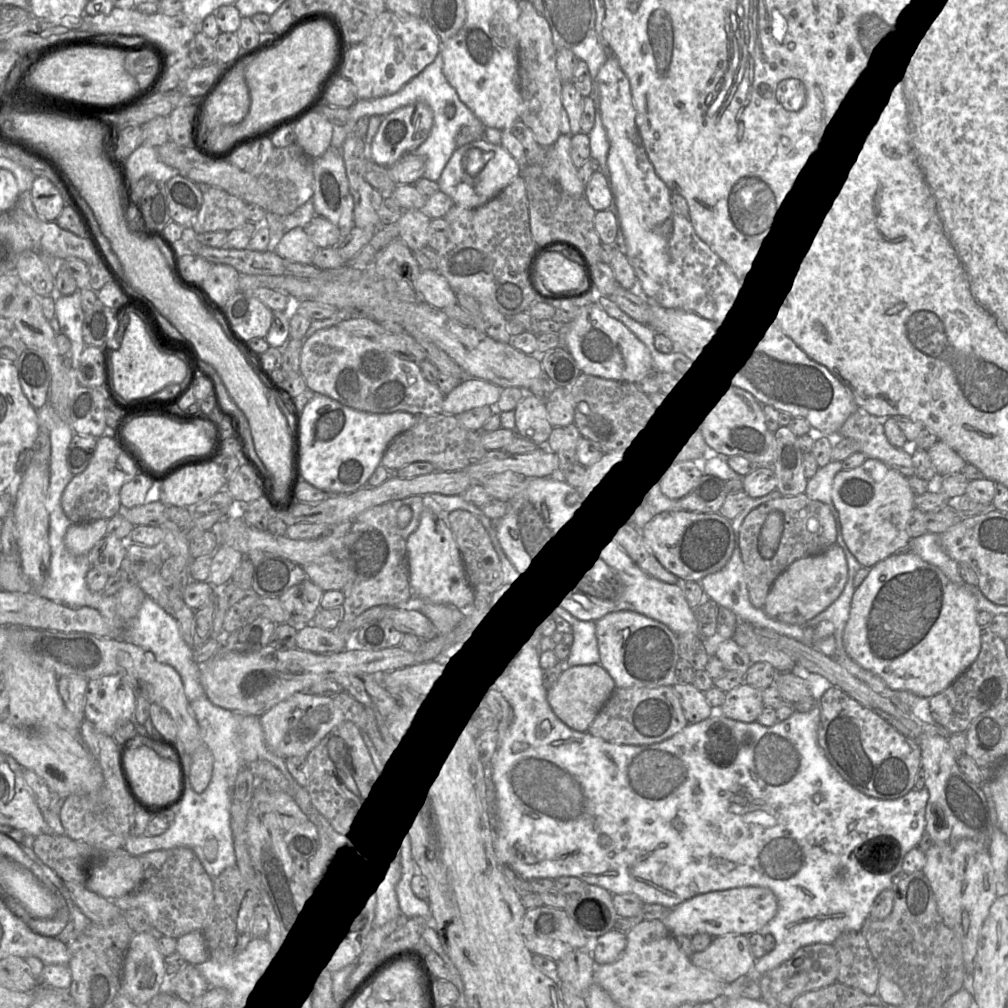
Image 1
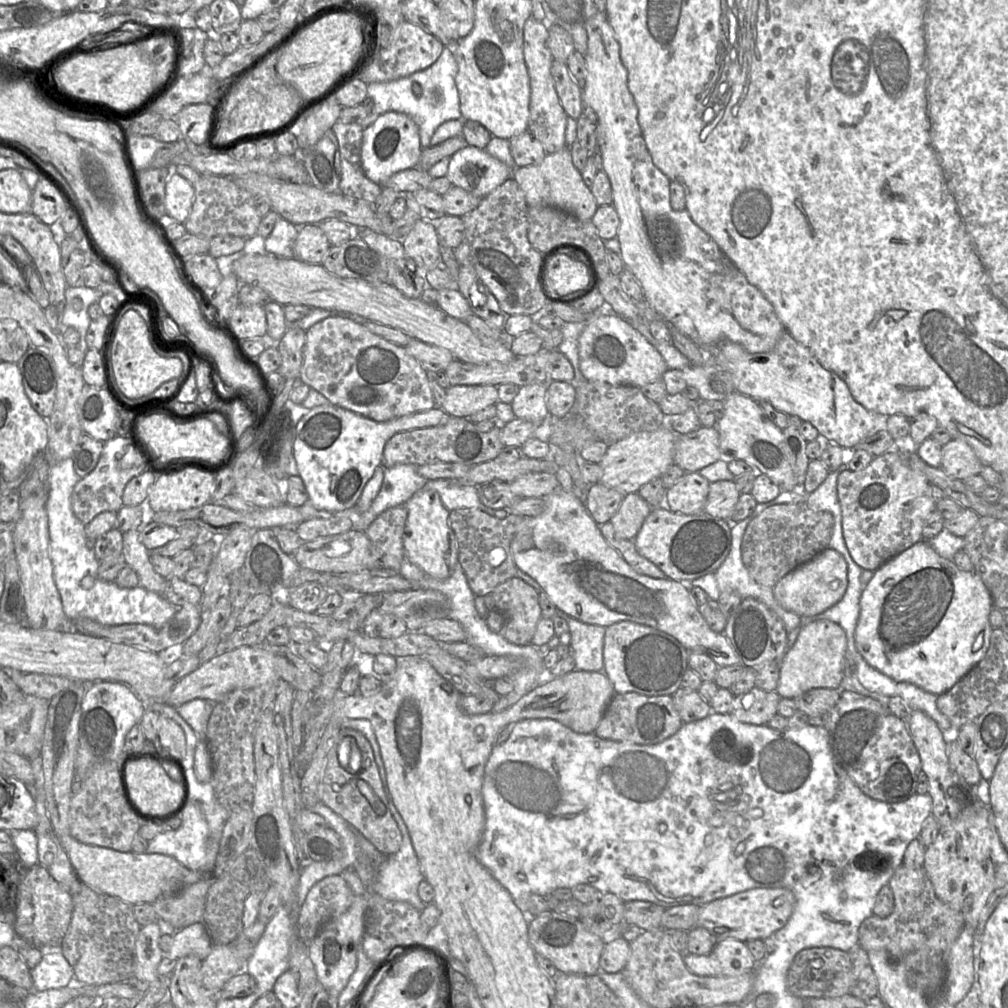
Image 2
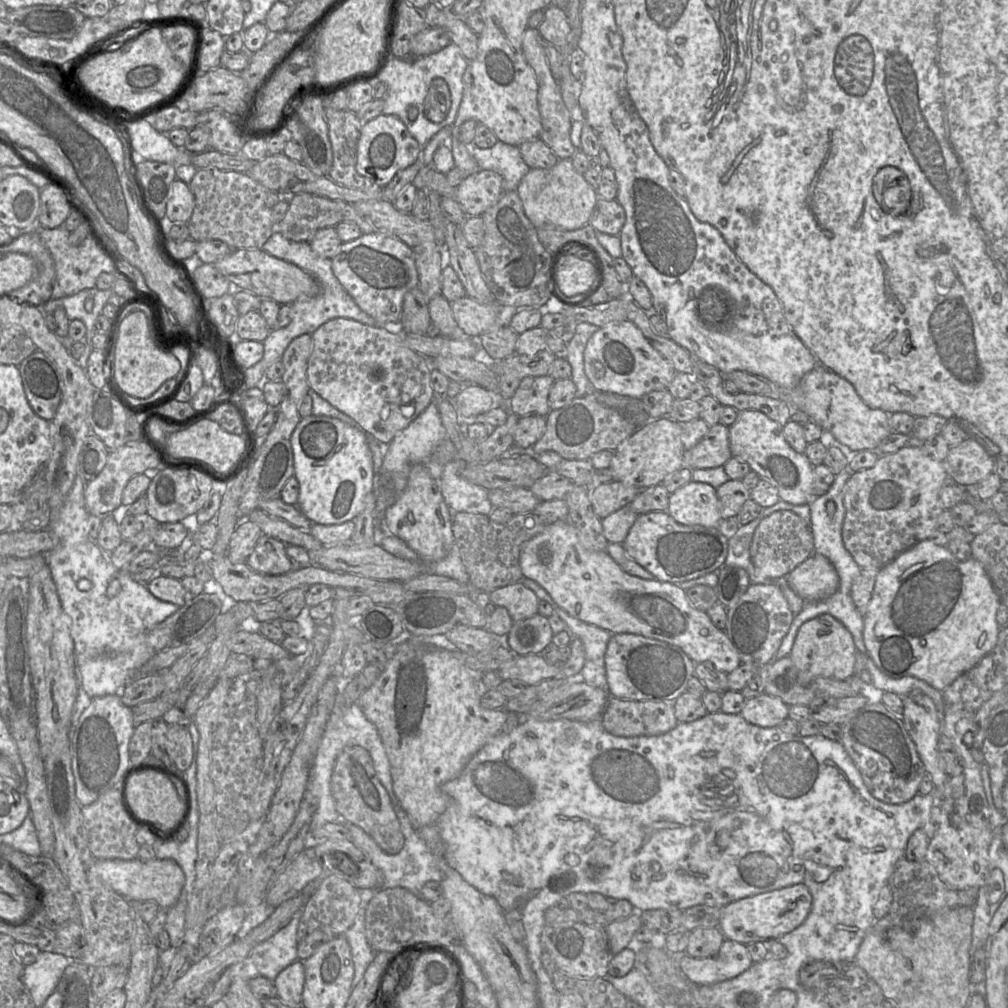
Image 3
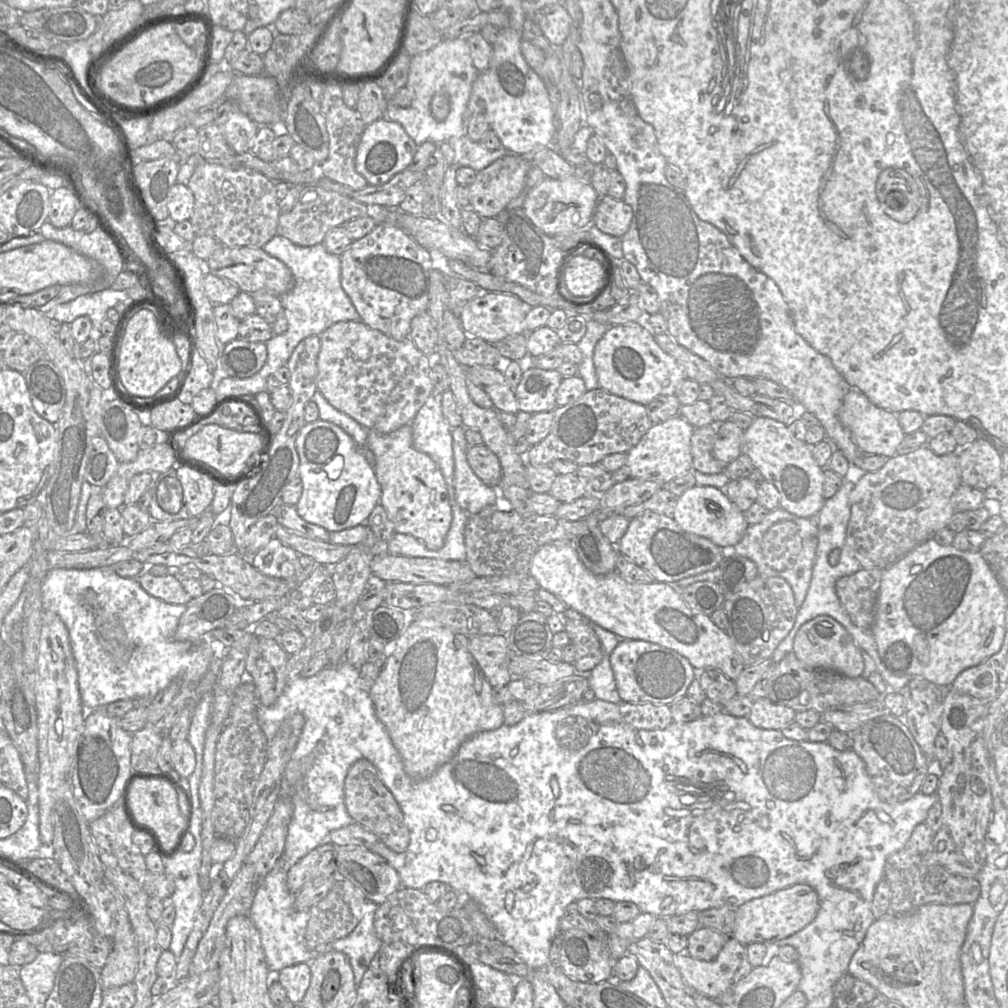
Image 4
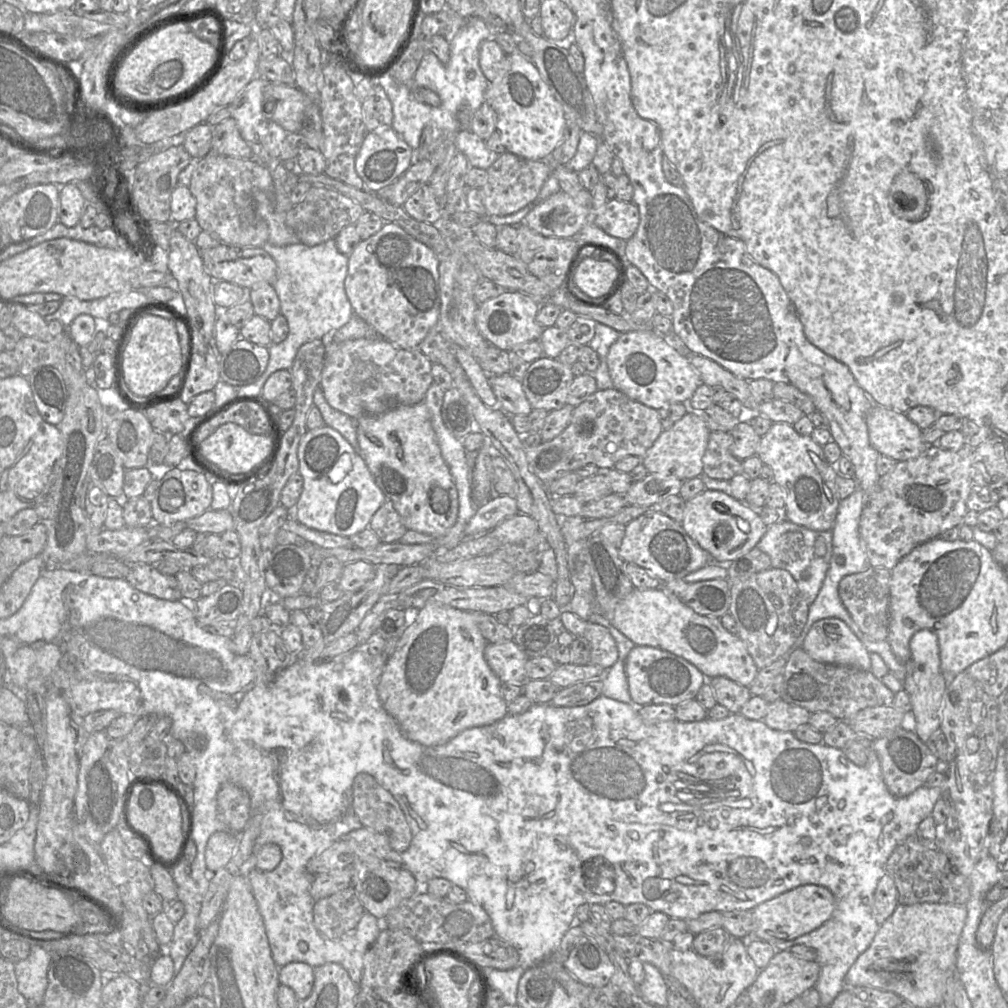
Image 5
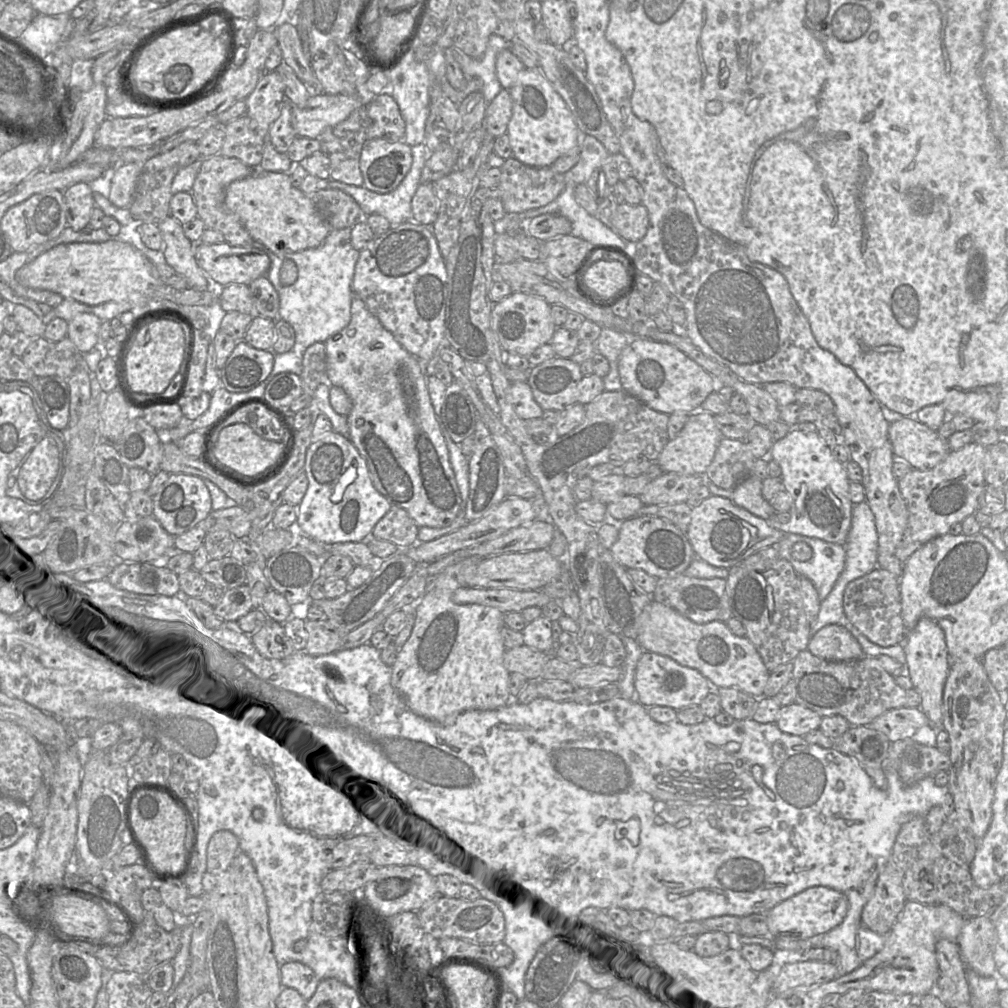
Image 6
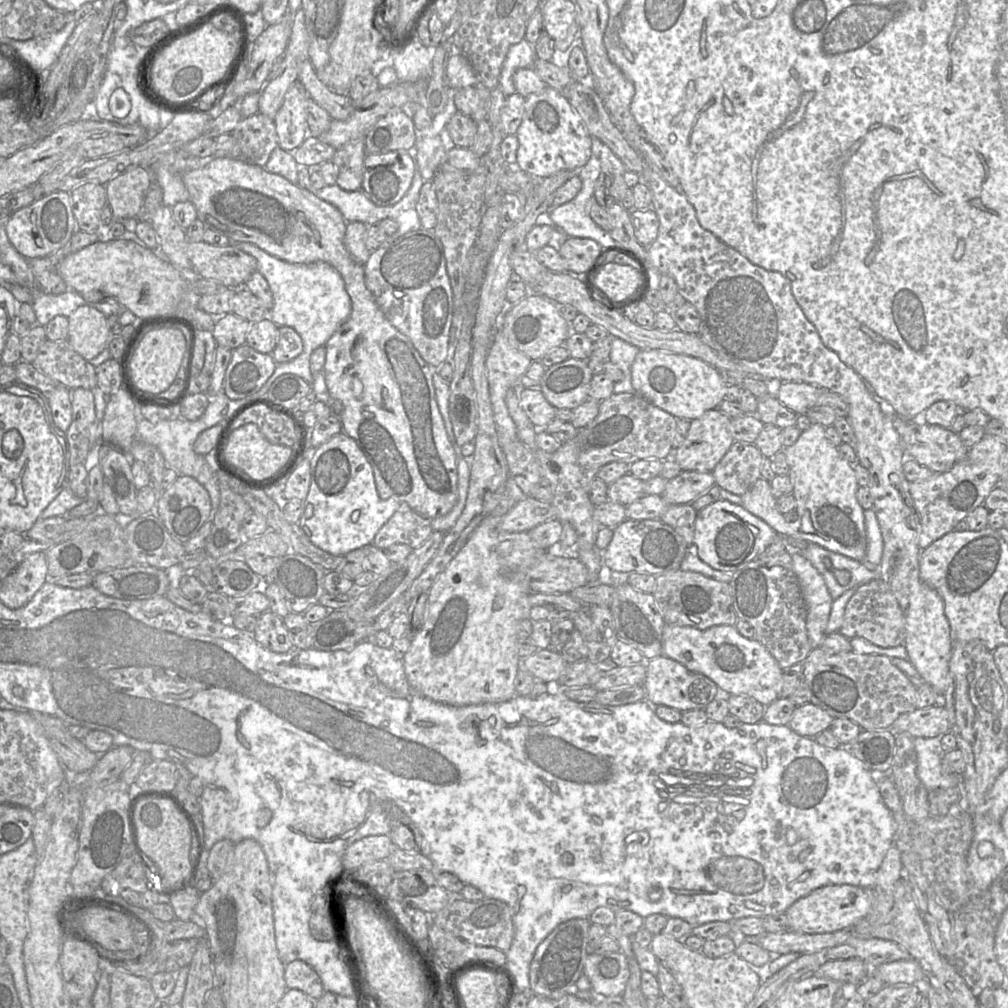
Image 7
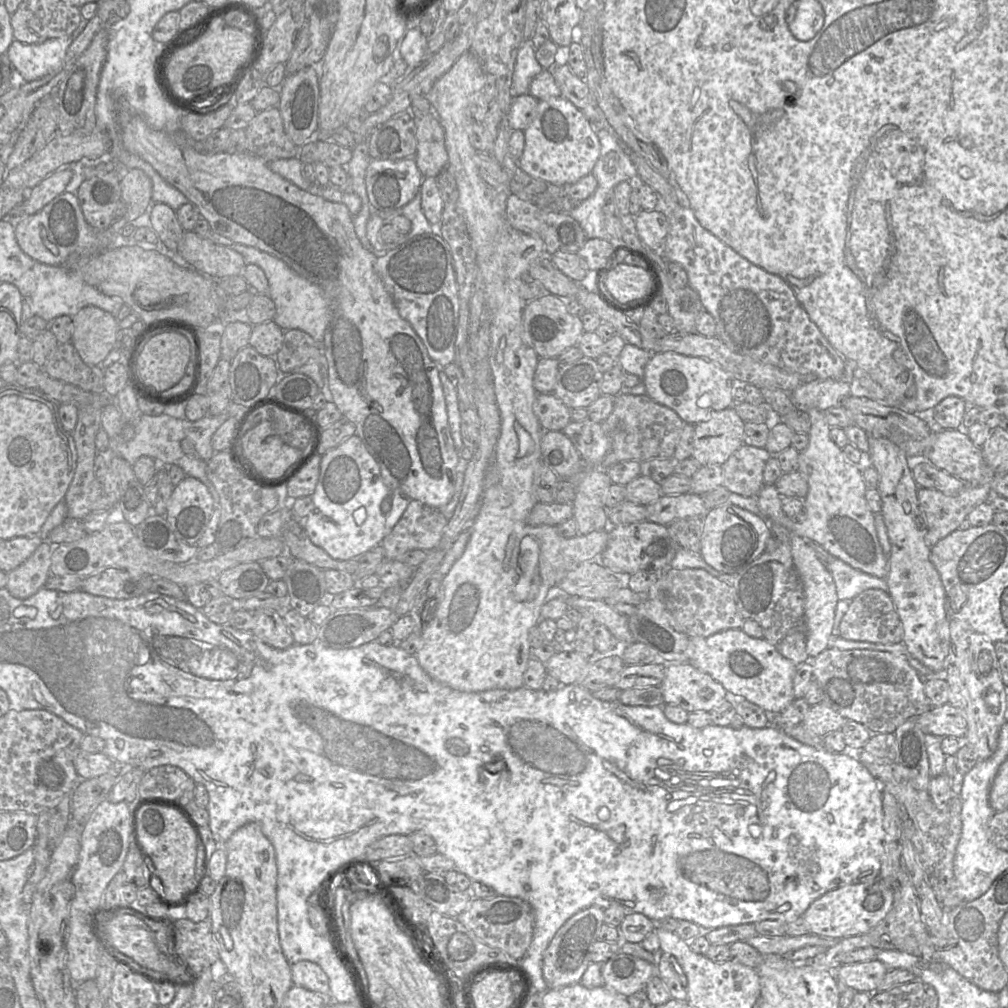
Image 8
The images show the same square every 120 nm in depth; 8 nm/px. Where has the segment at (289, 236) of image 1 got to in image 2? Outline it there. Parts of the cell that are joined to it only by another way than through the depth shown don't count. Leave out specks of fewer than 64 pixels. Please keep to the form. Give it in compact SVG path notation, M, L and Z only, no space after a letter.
M305 224L298 228L293 245L294 258L309 264L322 264L330 247L331 244L317 224Z

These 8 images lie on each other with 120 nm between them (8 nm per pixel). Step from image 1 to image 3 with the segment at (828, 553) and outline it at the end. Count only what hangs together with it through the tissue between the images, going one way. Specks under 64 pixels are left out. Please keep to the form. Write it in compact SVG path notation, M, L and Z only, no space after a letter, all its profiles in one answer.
M813 553L787 576L789 587L805 602L826 599L839 588L840 580L833 564L823 555Z

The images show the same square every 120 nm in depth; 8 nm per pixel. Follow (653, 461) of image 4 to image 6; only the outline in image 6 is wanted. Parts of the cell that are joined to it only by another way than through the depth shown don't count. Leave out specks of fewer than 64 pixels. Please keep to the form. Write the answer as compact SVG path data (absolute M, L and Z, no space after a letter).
M710 412L689 417L684 428L676 438L669 440L657 459L664 473L674 472L683 475L702 475L712 463L717 447L723 438L722 432Z

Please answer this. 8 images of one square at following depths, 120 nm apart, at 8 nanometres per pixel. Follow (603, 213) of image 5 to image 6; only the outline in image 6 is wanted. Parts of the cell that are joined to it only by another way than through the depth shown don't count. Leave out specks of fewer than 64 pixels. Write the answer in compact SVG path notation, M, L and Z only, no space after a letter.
M618 205L612 220L612 229L629 244L636 244L644 238L649 228L649 214L645 206Z

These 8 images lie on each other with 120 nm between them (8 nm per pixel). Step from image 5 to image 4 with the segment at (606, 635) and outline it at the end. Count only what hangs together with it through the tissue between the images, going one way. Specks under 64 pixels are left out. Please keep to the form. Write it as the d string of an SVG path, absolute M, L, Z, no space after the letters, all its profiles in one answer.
M565 619L565 631L576 649L577 672L591 671L604 657L601 642L595 631L579 620Z

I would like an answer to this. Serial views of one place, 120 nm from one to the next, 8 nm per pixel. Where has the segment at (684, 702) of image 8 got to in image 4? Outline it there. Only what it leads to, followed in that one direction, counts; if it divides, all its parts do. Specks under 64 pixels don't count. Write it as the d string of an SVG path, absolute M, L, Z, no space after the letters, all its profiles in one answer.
M621 640L611 652L610 664L622 701L634 704L671 705L686 696L698 671L676 651L644 640Z

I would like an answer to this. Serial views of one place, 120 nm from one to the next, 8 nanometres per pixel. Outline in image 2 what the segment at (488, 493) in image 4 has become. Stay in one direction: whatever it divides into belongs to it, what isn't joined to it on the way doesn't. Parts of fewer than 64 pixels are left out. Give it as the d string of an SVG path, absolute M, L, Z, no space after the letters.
M429 480L424 488L437 491L443 505L449 510L461 508L477 509L490 515L489 508L479 498L479 486L459 483L458 480Z

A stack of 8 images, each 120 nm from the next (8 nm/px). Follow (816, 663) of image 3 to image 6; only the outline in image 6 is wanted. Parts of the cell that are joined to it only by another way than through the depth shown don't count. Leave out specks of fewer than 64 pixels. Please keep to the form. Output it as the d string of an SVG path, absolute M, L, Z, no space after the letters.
M837 624L826 625L817 631L810 638L807 650L829 661L850 661L867 657L852 634Z

